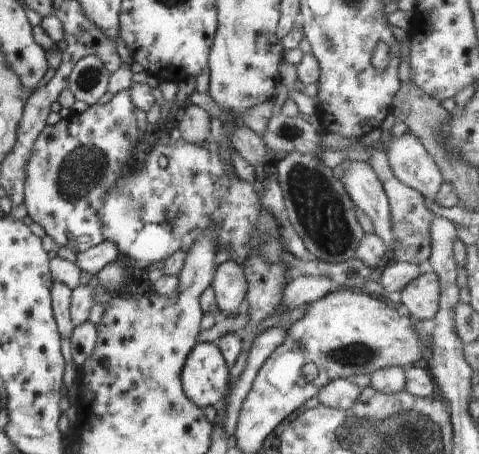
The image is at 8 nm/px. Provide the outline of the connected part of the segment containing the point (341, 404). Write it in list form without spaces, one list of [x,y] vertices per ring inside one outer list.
[[[348,379],[332,380],[318,392],[318,400],[327,408],[349,410],[357,402],[361,389]]]

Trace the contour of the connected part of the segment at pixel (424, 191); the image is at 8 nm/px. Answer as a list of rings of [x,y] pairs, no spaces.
[[[408,131],[392,137],[387,149],[388,165],[394,177],[422,196],[438,194],[444,182],[438,164]]]

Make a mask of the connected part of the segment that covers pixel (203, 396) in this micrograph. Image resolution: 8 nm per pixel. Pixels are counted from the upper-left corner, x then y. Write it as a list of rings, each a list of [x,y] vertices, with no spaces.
[[[197,343],[181,374],[183,392],[200,409],[213,406],[229,394],[229,369],[215,343]]]

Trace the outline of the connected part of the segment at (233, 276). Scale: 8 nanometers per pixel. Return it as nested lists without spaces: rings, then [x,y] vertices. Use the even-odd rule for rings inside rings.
[[[229,260],[220,264],[212,278],[212,290],[216,294],[217,309],[223,317],[236,317],[239,306],[247,294],[247,281],[243,266]]]

